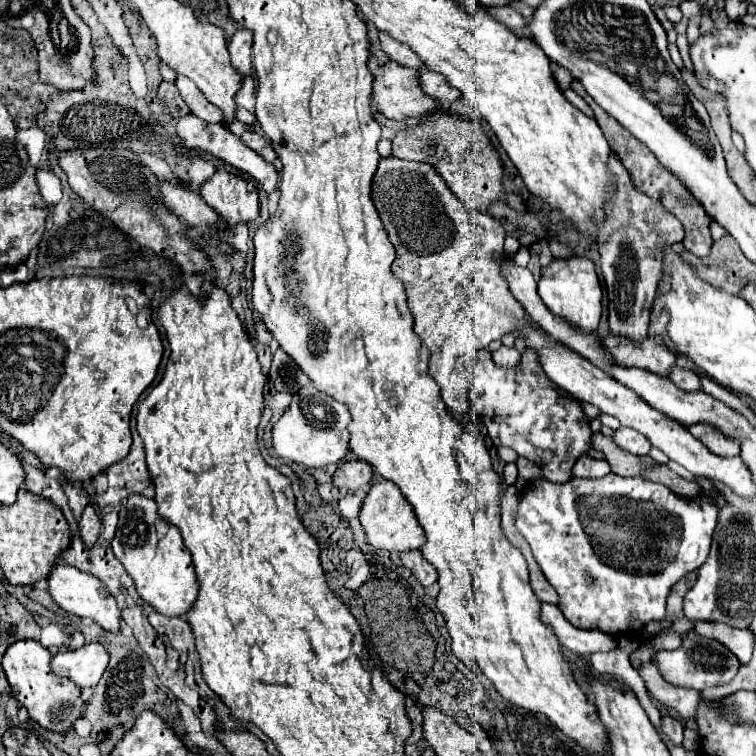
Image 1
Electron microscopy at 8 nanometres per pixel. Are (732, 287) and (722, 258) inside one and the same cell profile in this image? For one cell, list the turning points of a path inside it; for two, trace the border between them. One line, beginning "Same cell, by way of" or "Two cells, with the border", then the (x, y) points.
Same cell, by way of (725, 285)

